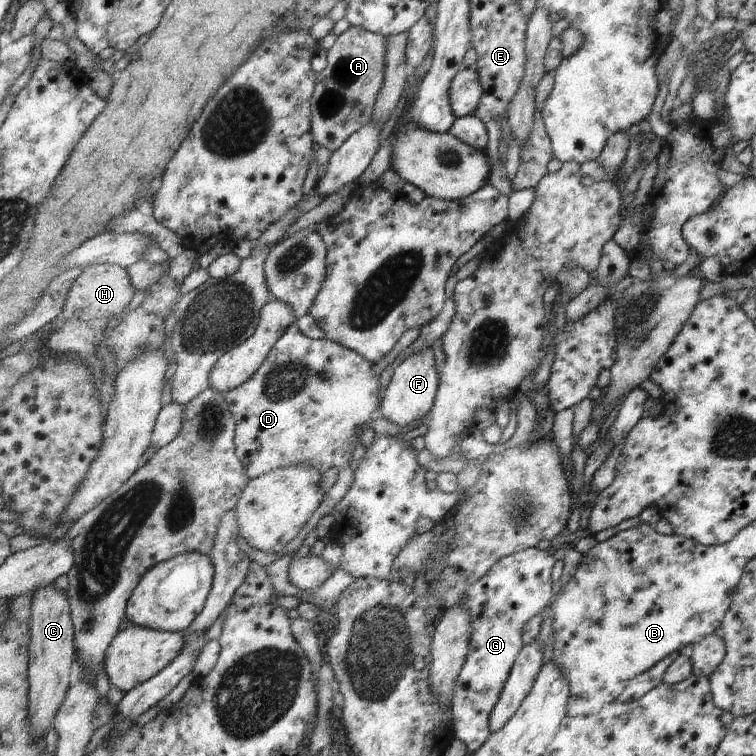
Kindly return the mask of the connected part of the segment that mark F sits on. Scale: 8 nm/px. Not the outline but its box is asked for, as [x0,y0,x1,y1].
[379,346,443,427]

